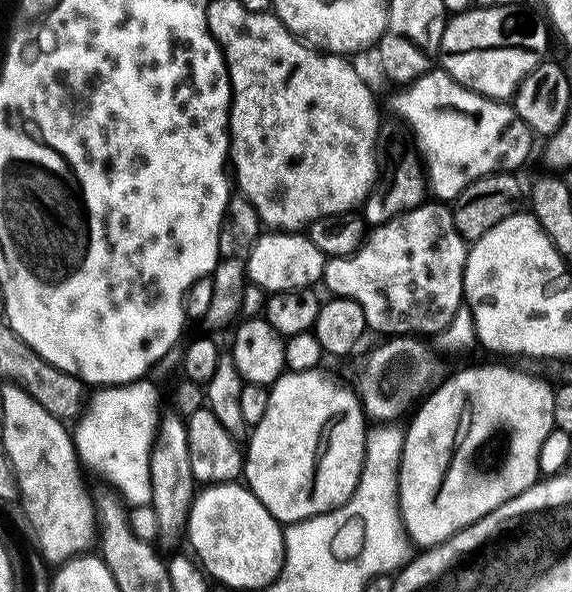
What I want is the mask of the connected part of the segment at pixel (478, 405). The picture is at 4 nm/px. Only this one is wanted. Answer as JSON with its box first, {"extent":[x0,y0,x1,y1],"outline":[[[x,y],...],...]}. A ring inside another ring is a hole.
{"extent":[399,366,555,548],"outline":[[[471,366],[468,370],[457,371],[448,382],[441,382],[422,399],[421,405],[414,411],[415,419],[412,420],[411,427],[406,427],[403,436],[403,451],[399,457],[399,517],[406,537],[414,545],[416,542],[419,548],[438,546],[446,538],[455,535],[458,530],[472,526],[473,523],[496,510],[501,504],[513,500],[518,494],[525,492],[530,486],[540,481],[541,444],[545,444],[545,436],[549,436],[549,432],[555,429],[553,420],[555,391],[552,383],[542,382],[541,379],[534,378],[531,374],[521,374],[517,370],[510,370],[507,366]]]}

